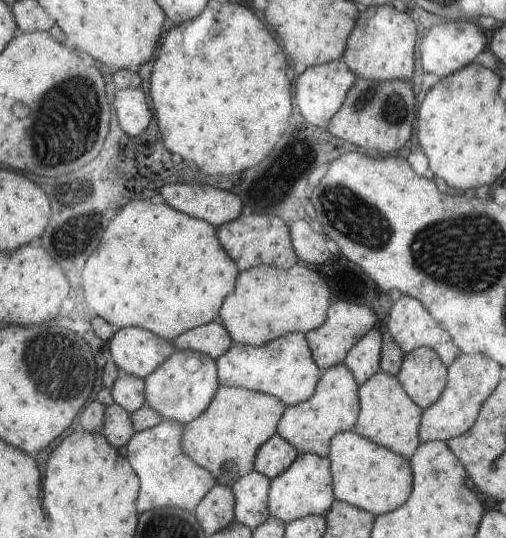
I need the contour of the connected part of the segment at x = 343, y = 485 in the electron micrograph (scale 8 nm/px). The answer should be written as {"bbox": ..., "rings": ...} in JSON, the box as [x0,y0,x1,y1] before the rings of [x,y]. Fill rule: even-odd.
{"bbox":[327,430,413,515],"rings":[[[353,430],[339,432],[330,438],[327,459],[330,461],[332,492],[336,501],[347,502],[373,515],[383,515],[392,512],[398,506],[402,506],[411,495],[413,478],[409,460],[379,444],[370,442]]]}

